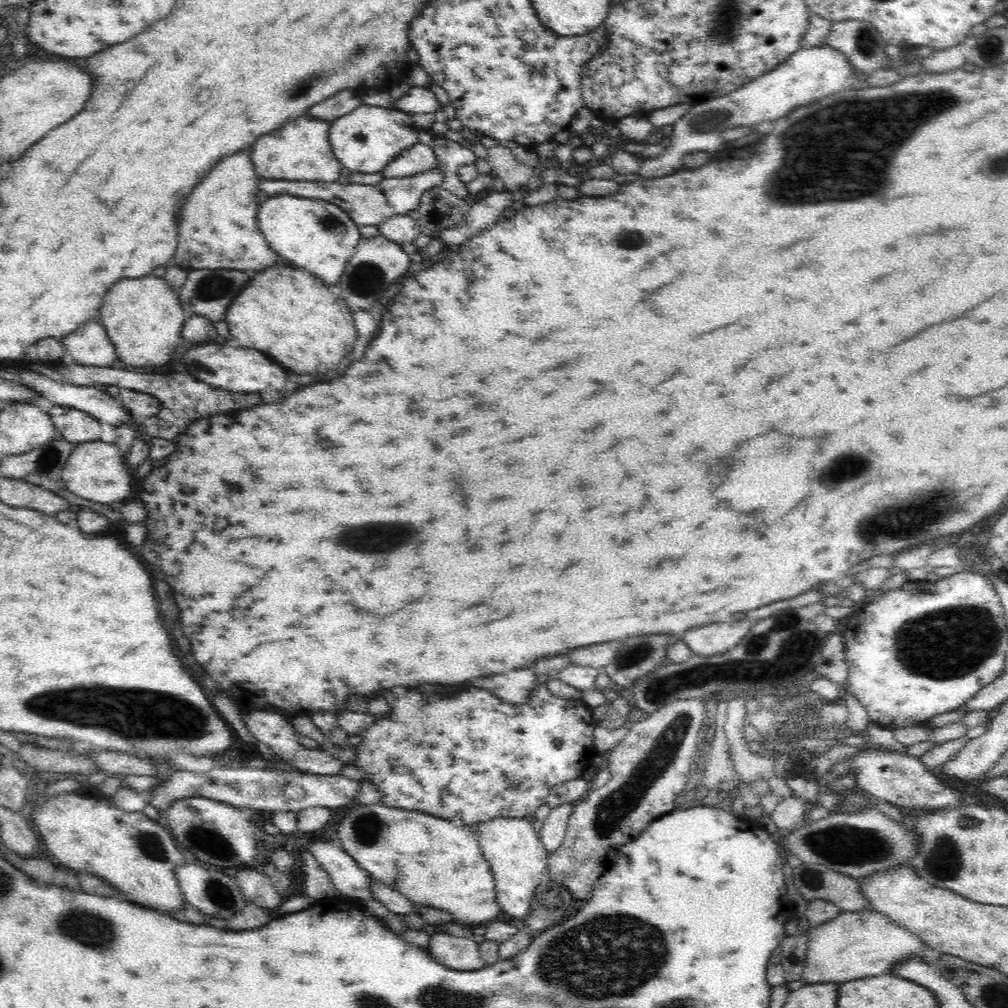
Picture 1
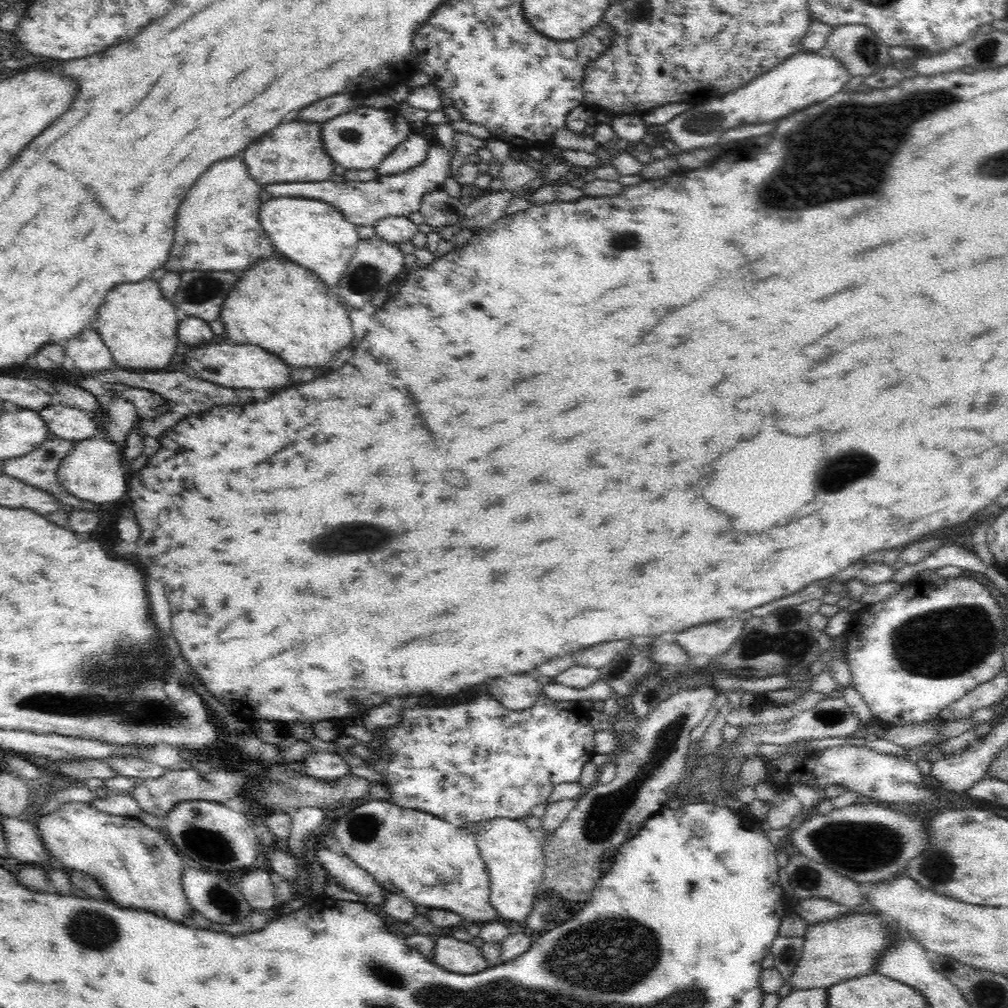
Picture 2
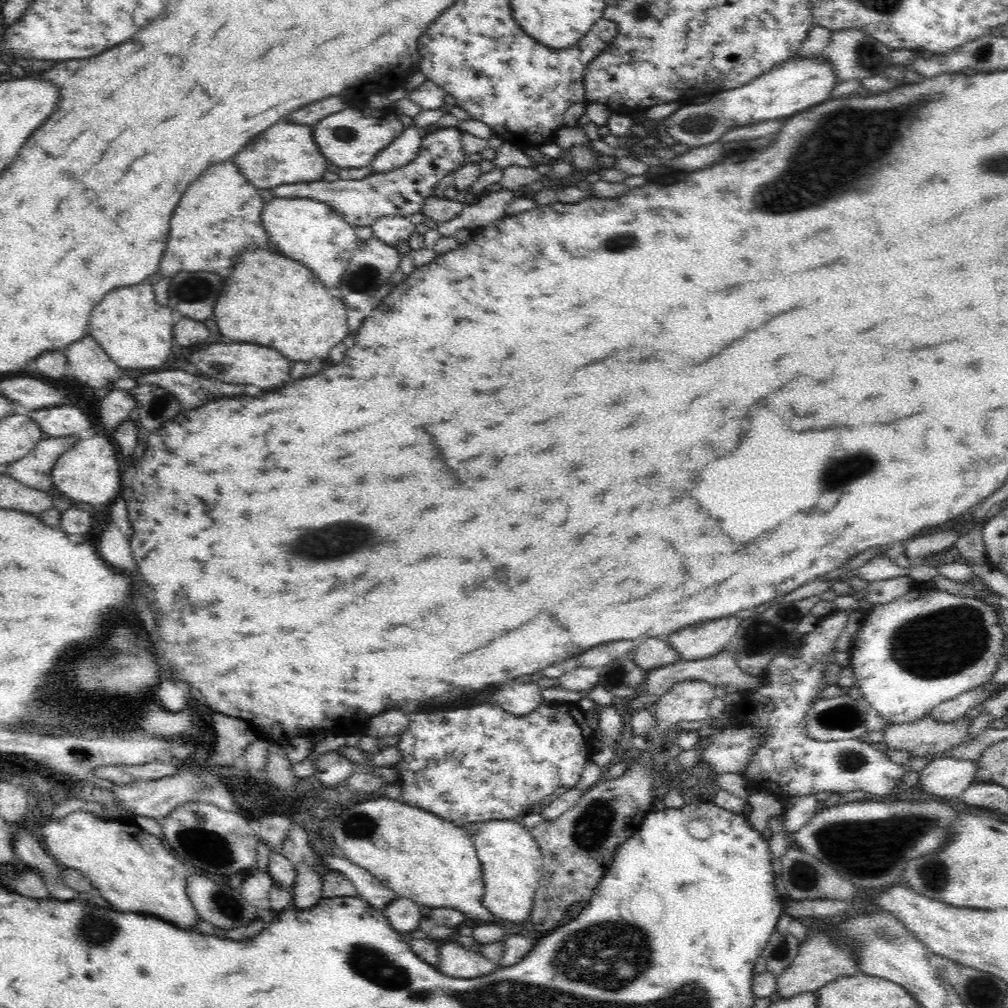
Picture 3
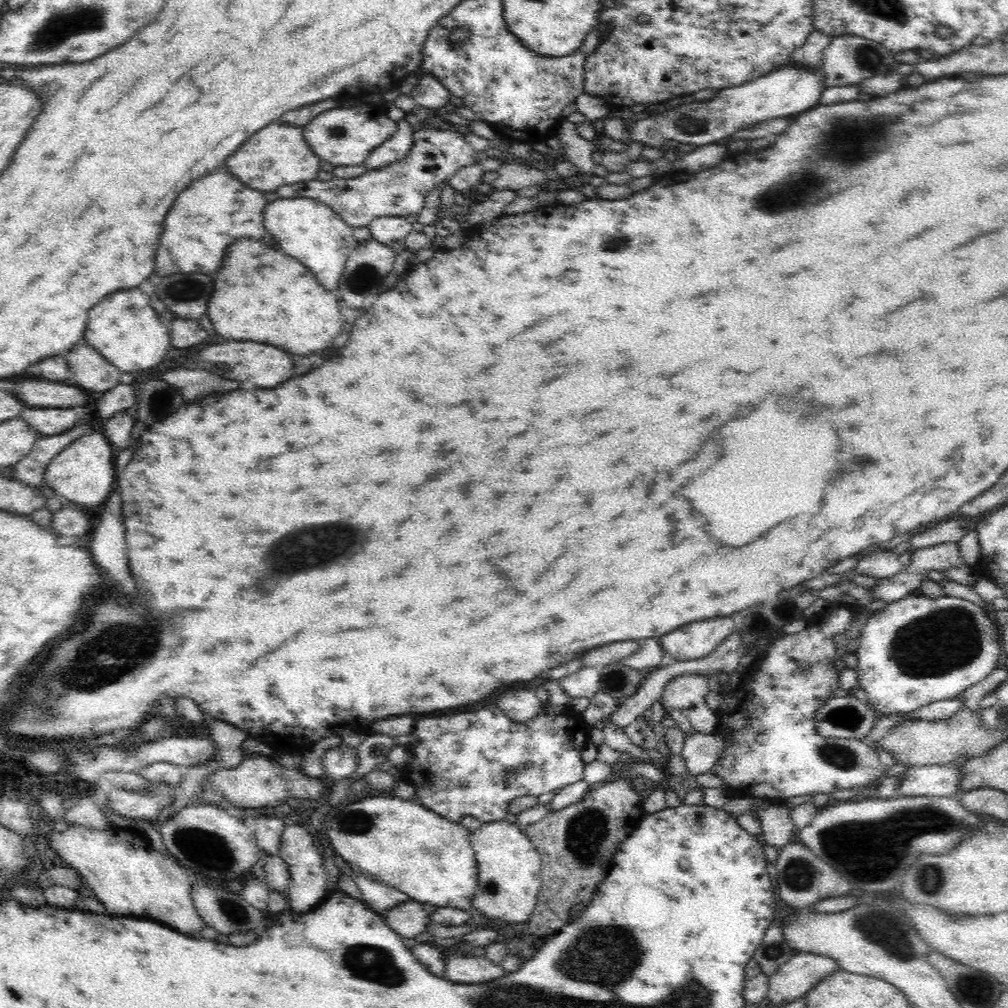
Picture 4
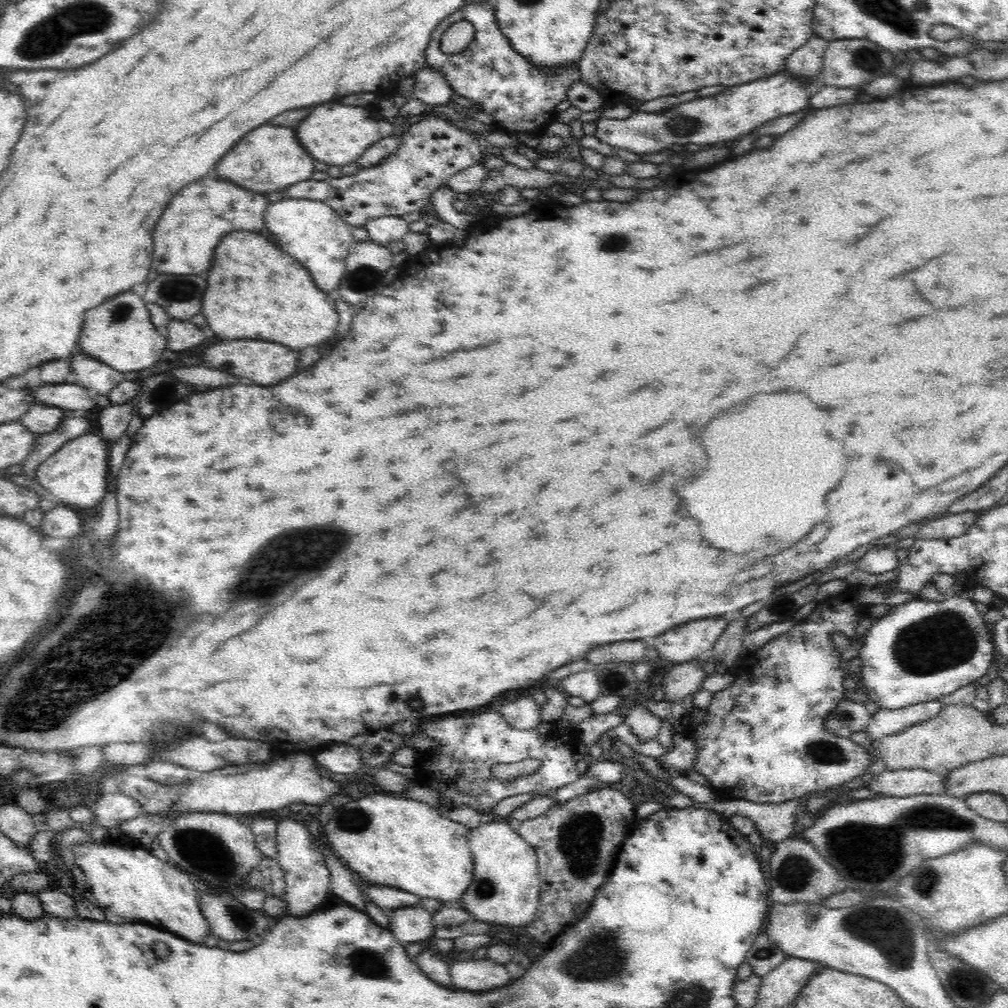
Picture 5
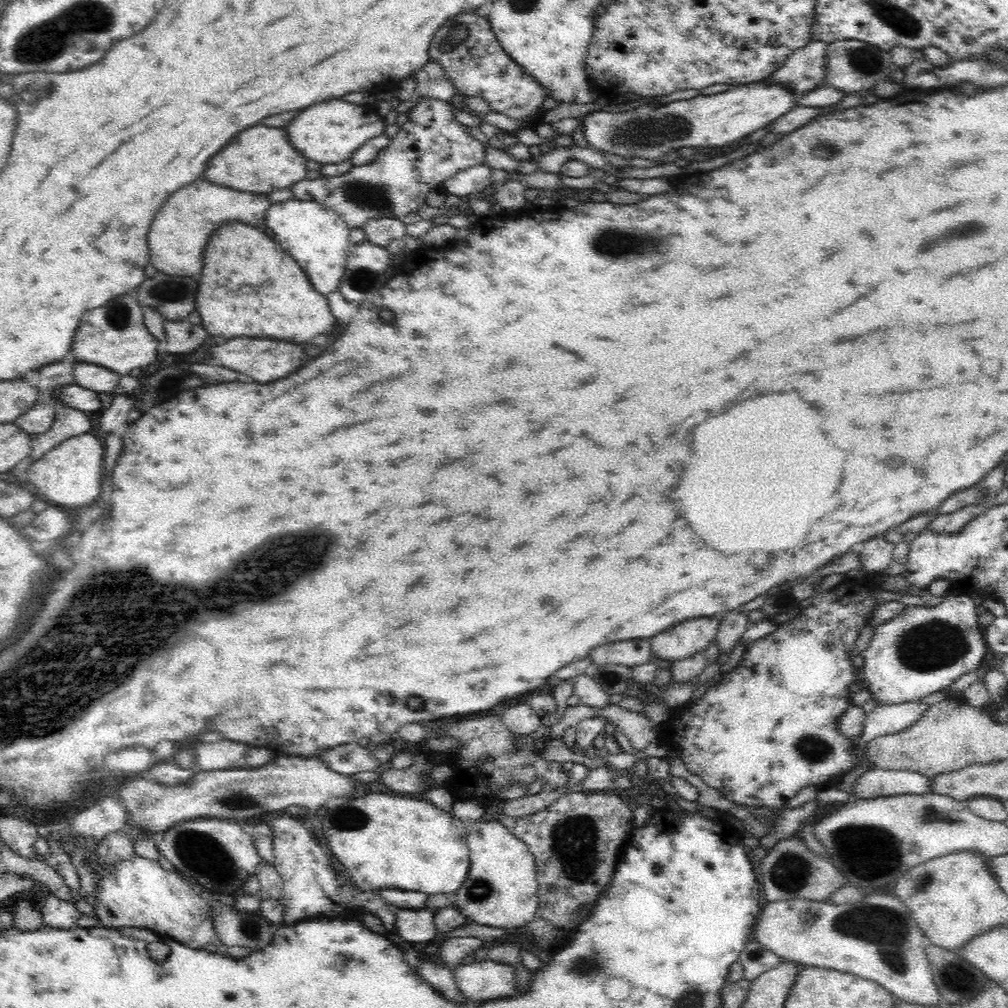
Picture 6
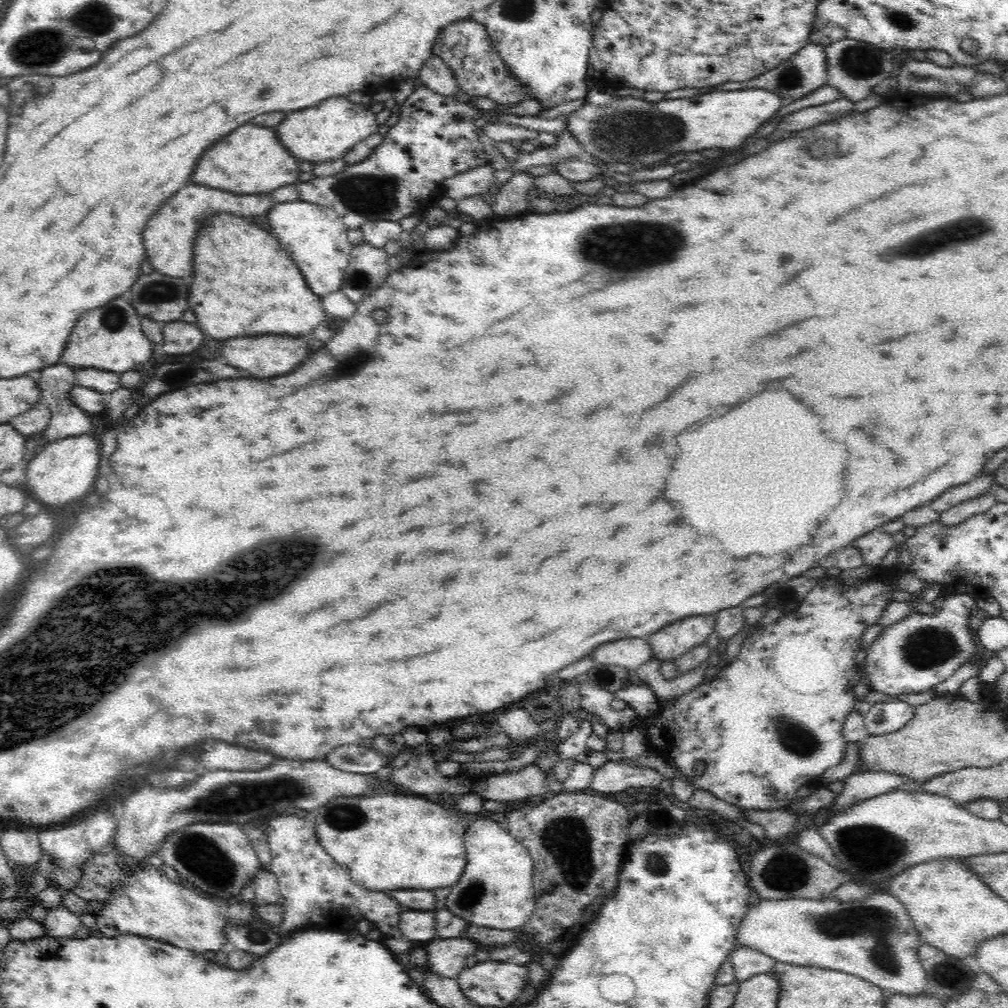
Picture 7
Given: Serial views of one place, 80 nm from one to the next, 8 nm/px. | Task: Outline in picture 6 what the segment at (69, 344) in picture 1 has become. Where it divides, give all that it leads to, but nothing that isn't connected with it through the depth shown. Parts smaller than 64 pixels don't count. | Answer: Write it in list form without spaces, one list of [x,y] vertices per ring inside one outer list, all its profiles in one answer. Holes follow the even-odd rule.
[[[74,362],[75,384],[97,393],[111,393],[118,386],[121,375],[109,368],[90,363]]]

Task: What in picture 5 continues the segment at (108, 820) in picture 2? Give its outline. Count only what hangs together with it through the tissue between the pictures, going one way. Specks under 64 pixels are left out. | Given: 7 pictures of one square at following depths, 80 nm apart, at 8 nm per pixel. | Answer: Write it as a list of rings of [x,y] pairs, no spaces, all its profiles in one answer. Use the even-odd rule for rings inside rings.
[[[106,839],[101,842],[87,842],[76,844],[74,848],[75,862],[87,876],[88,890],[94,895],[96,906],[104,913],[105,920],[112,924],[122,922],[144,922],[166,929],[190,942],[204,942],[206,935],[211,932],[209,922],[202,914],[197,891],[186,871],[174,866],[172,862],[163,862],[152,851],[140,847],[127,840],[127,843],[118,845]]]

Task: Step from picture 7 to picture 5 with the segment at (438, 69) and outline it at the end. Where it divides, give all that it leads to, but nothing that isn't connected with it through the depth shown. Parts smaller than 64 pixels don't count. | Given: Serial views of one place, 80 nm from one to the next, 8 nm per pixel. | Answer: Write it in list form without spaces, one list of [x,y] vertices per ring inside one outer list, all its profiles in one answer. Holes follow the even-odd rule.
[[[425,66],[420,72],[416,72],[414,77],[413,98],[418,98],[424,104],[452,105],[452,95],[455,92],[441,72]]]

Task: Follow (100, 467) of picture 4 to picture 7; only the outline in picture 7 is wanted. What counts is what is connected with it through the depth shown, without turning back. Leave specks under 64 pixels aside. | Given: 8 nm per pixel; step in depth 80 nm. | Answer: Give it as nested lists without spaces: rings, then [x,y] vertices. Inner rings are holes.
[[[92,434],[66,437],[46,444],[42,450],[30,454],[25,462],[27,468],[24,483],[29,496],[50,506],[64,506],[92,492],[98,474],[100,444],[92,438]]]

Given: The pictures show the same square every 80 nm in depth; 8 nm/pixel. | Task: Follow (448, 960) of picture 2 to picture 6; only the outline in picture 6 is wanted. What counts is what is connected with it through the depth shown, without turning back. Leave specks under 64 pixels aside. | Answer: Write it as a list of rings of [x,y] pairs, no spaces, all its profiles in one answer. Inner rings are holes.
[[[488,959],[462,964],[451,972],[458,988],[472,1001],[509,997],[518,993],[516,971],[510,965]]]

